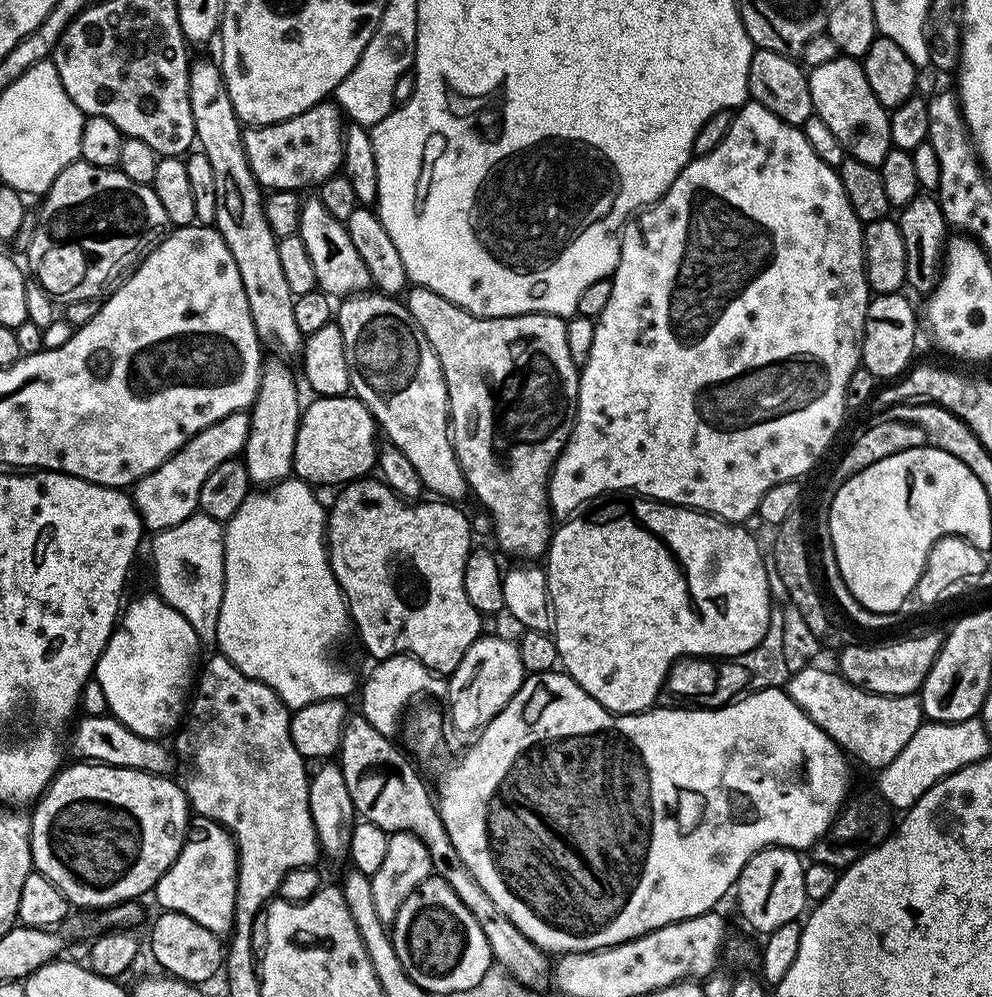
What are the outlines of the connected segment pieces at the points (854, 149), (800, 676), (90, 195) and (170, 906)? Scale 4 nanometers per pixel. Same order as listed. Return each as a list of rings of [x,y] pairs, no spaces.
[[[835,56],[830,62],[808,72],[810,98],[815,115],[830,126],[834,138],[842,142],[845,153],[858,162],[866,162],[871,168],[879,168],[892,147],[889,113],[874,98],[870,82],[866,82],[863,63],[859,59]]]
[[[818,664],[808,665],[803,670],[793,673],[788,679],[790,680],[788,684],[786,683],[786,691],[793,702],[851,757],[856,756],[864,765],[873,770],[889,765],[901,753],[902,747],[910,742],[918,726],[924,722],[920,706],[913,704],[909,697],[865,692],[863,688],[853,686],[837,671],[824,670],[818,667]]]
[[[83,158],[75,160],[70,166],[66,166],[66,170],[62,170],[62,174],[58,174],[58,178],[54,178],[50,190],[44,193],[39,204],[37,230],[34,232],[34,240],[30,243],[29,250],[26,253],[26,259],[28,259],[29,264],[27,264],[27,267],[30,269],[30,272],[30,267],[32,267],[33,274],[31,272],[31,275],[34,277],[34,280],[44,288],[48,296],[60,302],[97,299],[97,297],[101,295],[99,292],[102,291],[111,280],[117,279],[116,281],[119,281],[125,274],[131,273],[136,265],[164,239],[170,228],[168,219],[166,218],[166,210],[162,210],[162,202],[158,202],[158,194],[154,194],[152,187],[147,184],[139,184],[130,178],[126,178],[126,174],[116,168],[99,168],[93,164],[87,164]]]
[[[193,815],[182,850],[156,883],[155,896],[163,911],[186,914],[198,926],[227,937],[232,931],[236,901],[236,842],[232,833],[210,818]]]

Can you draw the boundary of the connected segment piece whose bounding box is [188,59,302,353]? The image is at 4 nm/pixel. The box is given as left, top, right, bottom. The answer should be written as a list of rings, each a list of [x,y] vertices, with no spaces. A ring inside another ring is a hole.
[[[193,59],[188,69],[188,85],[196,144],[199,151],[204,152],[206,158],[210,158],[210,167],[214,169],[214,227],[226,246],[230,246],[230,254],[234,254],[238,274],[242,274],[242,290],[246,290],[246,302],[250,302],[250,314],[254,318],[256,333],[261,341],[277,340],[284,352],[299,353],[302,337],[294,322],[294,297],[282,275],[282,266],[278,259],[278,237],[272,232],[264,213],[265,193],[250,170],[250,162],[246,162],[242,125],[230,102],[230,94],[224,84],[224,73],[220,71],[219,63],[215,59]]]

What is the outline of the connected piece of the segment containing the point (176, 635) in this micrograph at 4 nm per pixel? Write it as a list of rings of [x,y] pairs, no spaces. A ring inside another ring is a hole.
[[[149,590],[145,596],[134,597],[129,604],[127,601],[118,627],[112,632],[94,669],[94,679],[98,686],[102,686],[102,694],[106,694],[108,712],[134,730],[134,734],[148,740],[160,740],[167,732],[175,733],[181,727],[182,717],[190,704],[190,693],[202,660],[200,651],[202,645],[198,634],[194,634],[194,626],[190,626],[190,622],[186,622],[186,618],[182,618],[182,614],[178,614],[178,610],[174,610],[174,606],[167,604],[155,591]]]

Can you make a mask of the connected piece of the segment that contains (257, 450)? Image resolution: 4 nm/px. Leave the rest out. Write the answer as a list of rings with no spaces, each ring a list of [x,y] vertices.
[[[272,360],[269,364],[267,361],[260,369],[258,394],[248,412],[250,434],[242,453],[248,479],[253,485],[271,486],[293,475],[294,442],[298,438],[301,411],[302,400],[300,404],[300,392],[291,370],[280,360]]]

